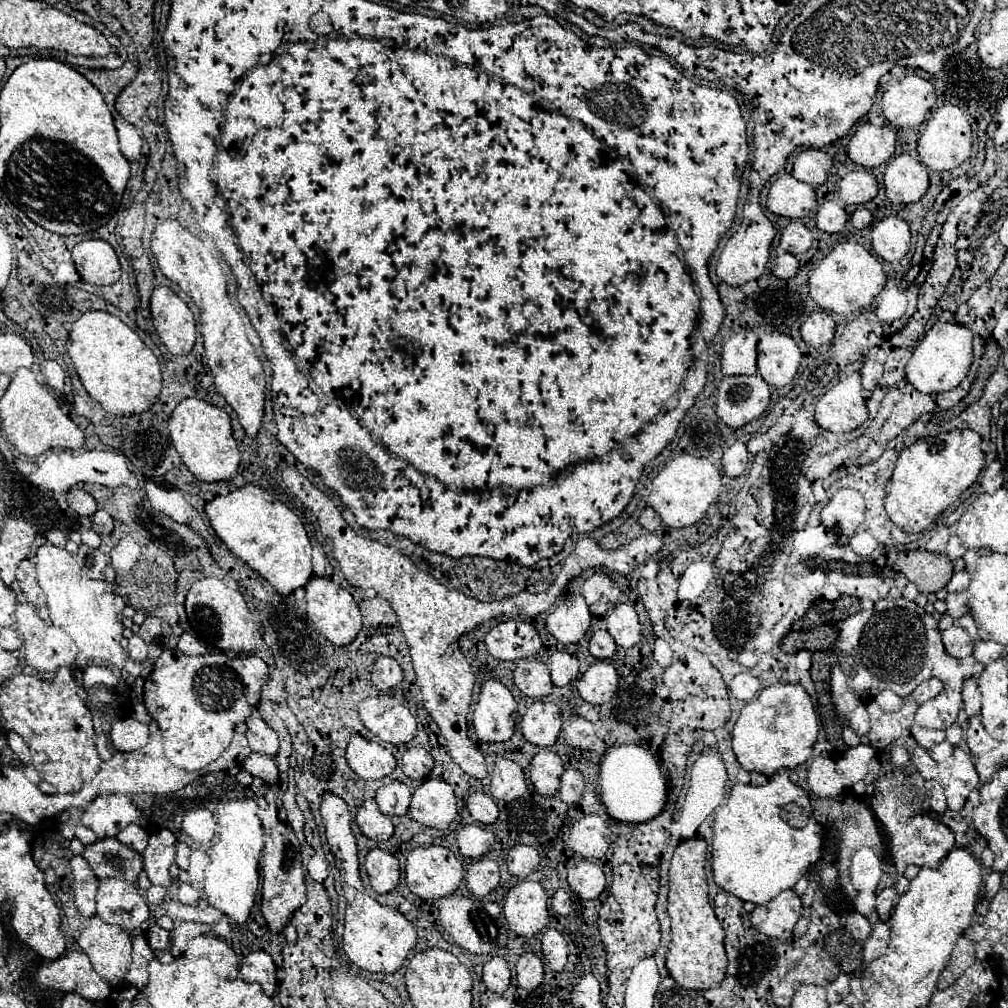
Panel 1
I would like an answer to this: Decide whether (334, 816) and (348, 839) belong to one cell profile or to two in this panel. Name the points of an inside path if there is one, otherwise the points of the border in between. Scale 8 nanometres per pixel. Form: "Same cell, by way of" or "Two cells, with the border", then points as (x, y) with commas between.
Same cell, by way of (336, 828), (347, 839)

